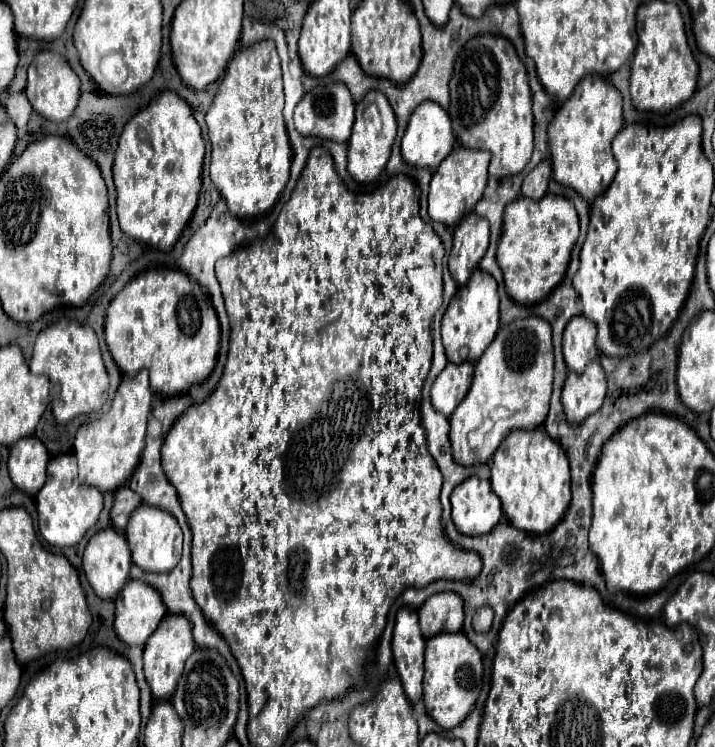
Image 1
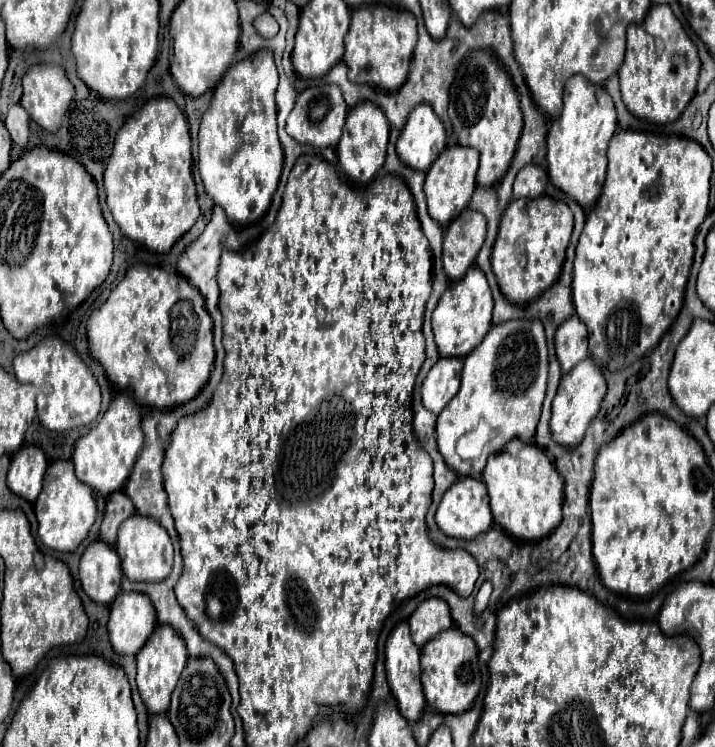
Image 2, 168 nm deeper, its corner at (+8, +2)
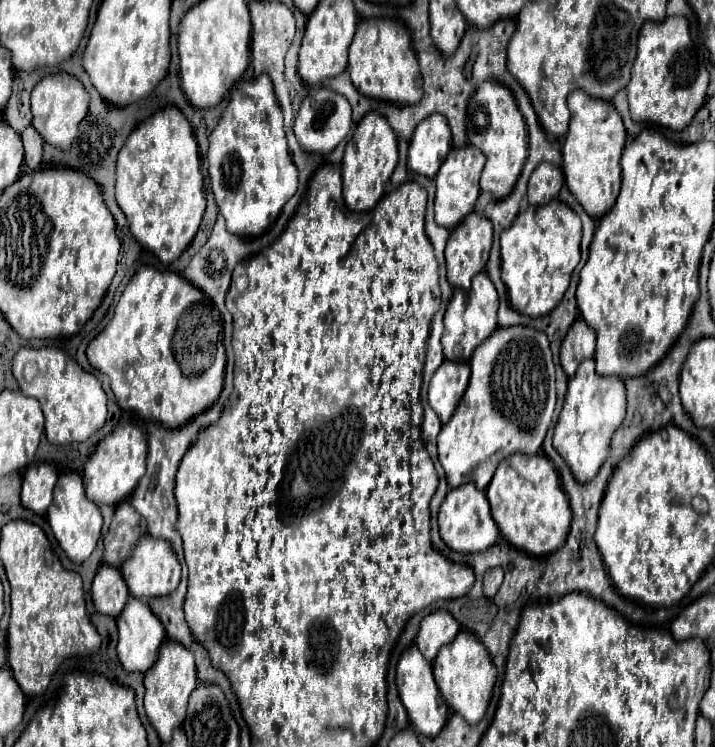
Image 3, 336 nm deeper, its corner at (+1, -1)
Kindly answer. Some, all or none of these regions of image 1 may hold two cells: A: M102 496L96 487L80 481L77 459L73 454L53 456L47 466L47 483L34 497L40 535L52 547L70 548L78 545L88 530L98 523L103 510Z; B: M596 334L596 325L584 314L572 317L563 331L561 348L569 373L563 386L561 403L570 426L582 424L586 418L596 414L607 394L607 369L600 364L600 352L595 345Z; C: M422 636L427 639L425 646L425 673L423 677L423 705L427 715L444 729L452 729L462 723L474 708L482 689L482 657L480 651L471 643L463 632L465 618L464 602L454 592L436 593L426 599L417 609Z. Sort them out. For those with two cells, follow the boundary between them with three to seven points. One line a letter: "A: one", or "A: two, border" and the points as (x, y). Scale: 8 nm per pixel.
A: one
B: two, border (598, 360), (592, 360), (581, 373), (569, 371)
C: two, border (462, 631), (441, 631), (427, 639)

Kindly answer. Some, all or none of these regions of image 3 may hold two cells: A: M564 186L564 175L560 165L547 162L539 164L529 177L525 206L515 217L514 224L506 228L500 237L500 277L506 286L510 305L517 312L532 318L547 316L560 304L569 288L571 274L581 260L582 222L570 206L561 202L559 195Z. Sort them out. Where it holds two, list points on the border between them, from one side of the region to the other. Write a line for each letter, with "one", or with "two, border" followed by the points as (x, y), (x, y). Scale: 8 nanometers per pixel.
A: two, border (558, 198), (553, 198), (546, 203), (538, 205), (526, 204)

